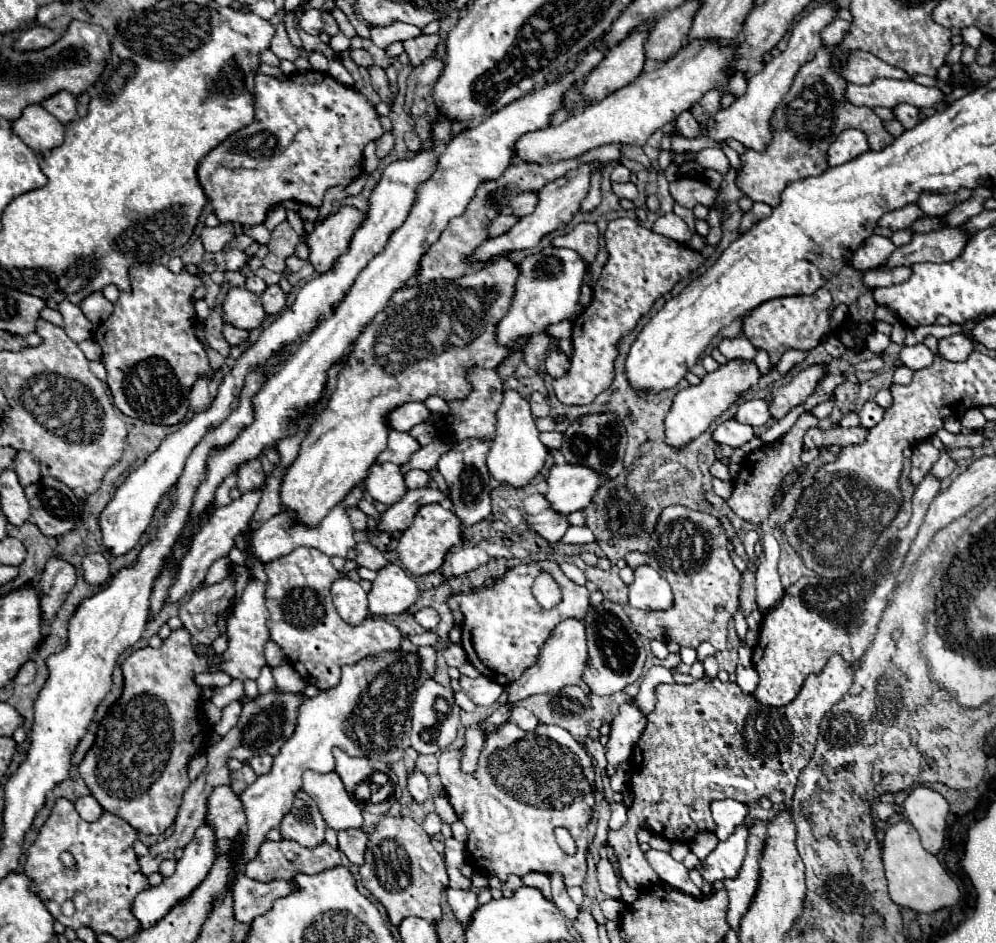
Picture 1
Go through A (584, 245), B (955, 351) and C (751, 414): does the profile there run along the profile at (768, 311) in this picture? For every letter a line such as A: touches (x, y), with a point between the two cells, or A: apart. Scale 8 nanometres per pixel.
A: apart
B: apart
C: apart

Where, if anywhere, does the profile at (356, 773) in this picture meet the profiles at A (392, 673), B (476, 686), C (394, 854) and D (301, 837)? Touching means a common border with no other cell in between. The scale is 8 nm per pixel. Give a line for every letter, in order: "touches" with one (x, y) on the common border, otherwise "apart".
A: touches (354, 754)
B: apart
C: apart
D: apart

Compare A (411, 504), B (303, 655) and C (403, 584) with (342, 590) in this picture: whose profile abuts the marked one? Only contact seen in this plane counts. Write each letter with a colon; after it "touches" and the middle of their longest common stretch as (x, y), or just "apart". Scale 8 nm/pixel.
A: apart
B: touches (336, 609)
C: touches (368, 605)

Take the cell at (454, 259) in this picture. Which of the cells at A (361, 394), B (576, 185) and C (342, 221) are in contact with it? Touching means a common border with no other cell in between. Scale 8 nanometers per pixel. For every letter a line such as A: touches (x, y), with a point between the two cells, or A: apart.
A: touches (449, 279)
B: touches (568, 172)
C: apart

